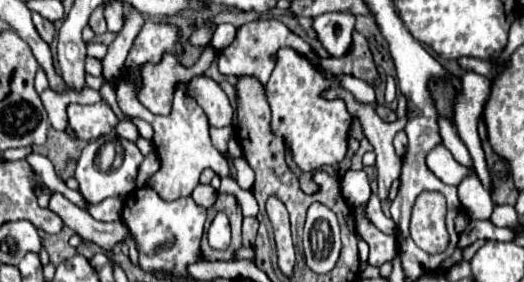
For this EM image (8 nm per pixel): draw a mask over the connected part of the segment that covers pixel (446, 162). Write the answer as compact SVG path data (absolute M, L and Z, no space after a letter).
M443 144L435 146L435 150L431 150L431 152L427 154L427 166L429 166L429 170L431 170L441 182L451 184L451 186L457 186L457 184L467 176L467 172L469 172L465 166L461 166L461 164L451 156L451 152L449 152Z

